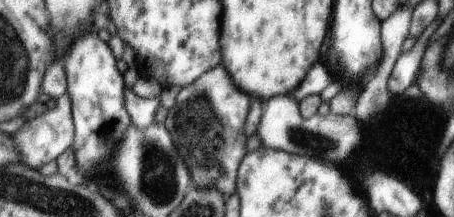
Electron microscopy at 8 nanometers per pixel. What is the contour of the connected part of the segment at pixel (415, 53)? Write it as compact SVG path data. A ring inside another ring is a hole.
M433 20L432 24L426 30L422 30L422 34L416 38L415 45L408 52L398 55L387 78L386 88L389 94L400 94L412 82L415 82L416 72L418 72L426 48L426 40L434 34L434 30L438 28L438 25L438 20Z

